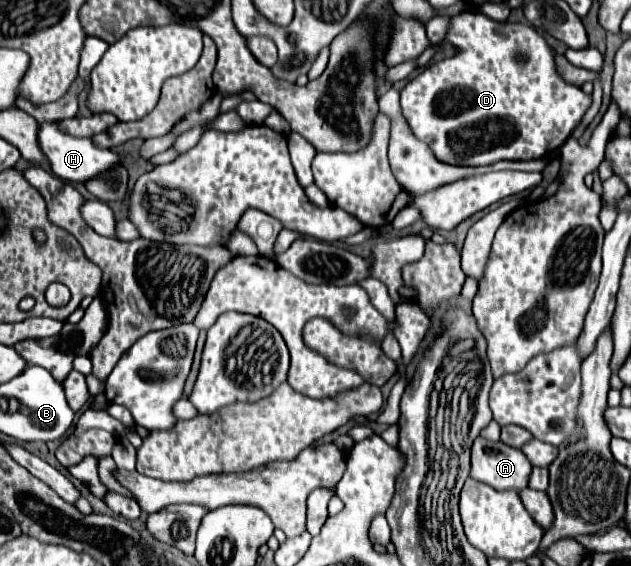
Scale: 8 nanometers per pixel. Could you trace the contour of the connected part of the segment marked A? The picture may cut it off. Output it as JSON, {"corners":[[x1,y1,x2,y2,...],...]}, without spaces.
{"corners":[[475,438,471,448,471,478,495,490,525,490,531,476,529,458,503,442]]}

